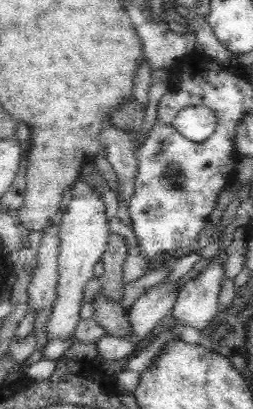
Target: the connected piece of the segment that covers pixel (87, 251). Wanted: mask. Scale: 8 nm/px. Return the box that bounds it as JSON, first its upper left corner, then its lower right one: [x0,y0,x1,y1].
[45,181,111,346]

